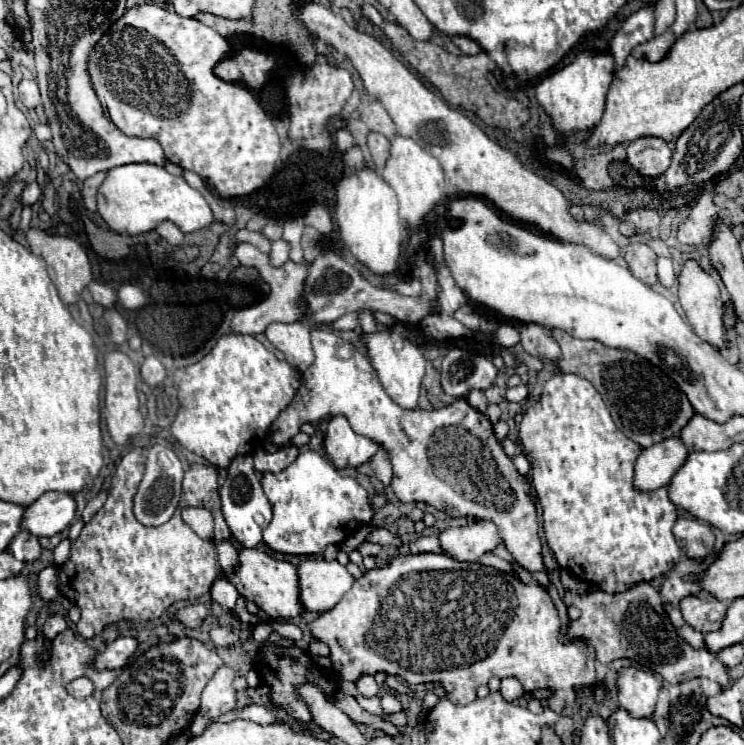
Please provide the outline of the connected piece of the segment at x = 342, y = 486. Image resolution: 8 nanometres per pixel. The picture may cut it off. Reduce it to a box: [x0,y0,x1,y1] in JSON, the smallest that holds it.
[262,451,374,555]

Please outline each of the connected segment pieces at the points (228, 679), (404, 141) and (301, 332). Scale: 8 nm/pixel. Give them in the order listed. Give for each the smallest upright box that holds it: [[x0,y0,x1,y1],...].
[[200,665,236,719],[382,135,446,225],[266,321,312,371]]

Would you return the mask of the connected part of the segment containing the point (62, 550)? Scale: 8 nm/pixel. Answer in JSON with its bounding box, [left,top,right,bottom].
[54,539,72,565]

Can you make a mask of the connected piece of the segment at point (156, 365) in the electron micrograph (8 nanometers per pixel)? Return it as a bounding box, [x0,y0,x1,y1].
[140,355,166,387]

